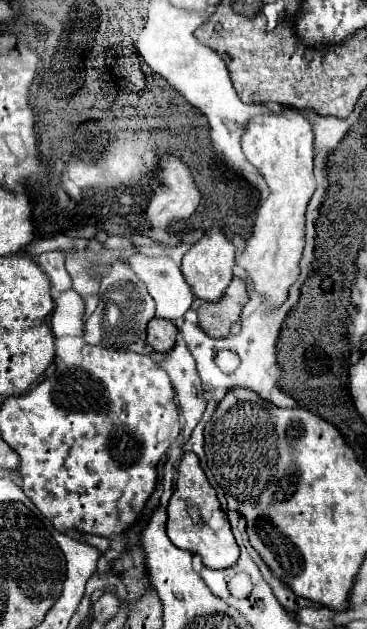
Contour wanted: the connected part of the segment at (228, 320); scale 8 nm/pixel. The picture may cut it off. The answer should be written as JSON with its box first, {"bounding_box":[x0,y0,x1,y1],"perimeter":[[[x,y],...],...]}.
{"bounding_box":[198,277,250,337],"perimeter":[[[234,277],[218,303],[202,303],[202,307],[198,309],[200,327],[212,337],[228,337],[232,325],[240,319],[240,313],[248,299],[250,297],[246,283]]]}

